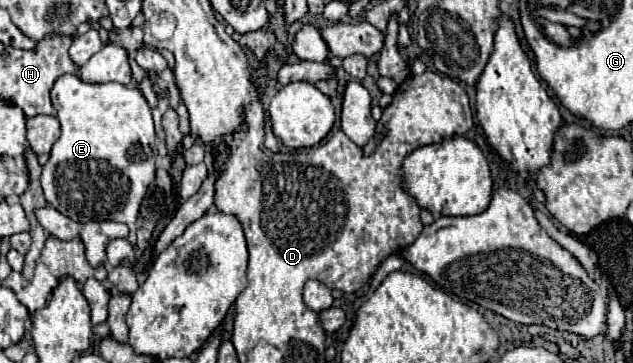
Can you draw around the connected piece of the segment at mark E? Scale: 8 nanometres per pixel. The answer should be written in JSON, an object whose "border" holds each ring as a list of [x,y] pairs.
{"border":[[[63,74],[51,88],[51,102],[57,110],[61,136],[53,144],[49,160],[41,172],[41,186],[47,202],[61,214],[81,224],[91,220],[113,220],[135,228],[139,204],[147,186],[155,178],[155,130],[151,108],[141,90],[117,82],[87,84],[75,74]]]}

